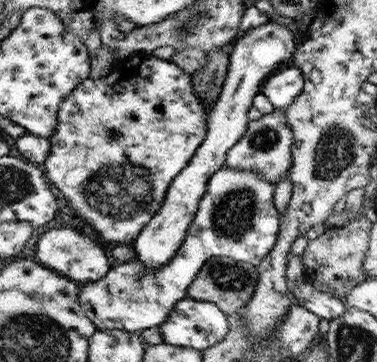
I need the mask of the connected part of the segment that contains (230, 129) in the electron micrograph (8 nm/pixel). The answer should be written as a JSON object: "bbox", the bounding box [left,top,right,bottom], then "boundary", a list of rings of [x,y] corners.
{"bbox":[132,21,296,270],"boundary":[[[270,21],[266,25],[256,27],[244,33],[238,41],[231,45],[229,50],[229,68],[224,78],[224,86],[220,96],[209,110],[209,131],[204,144],[196,152],[189,166],[173,180],[166,193],[166,200],[161,205],[160,211],[145,225],[144,231],[132,242],[136,250],[136,260],[140,260],[145,268],[159,270],[177,255],[189,229],[193,225],[194,216],[200,207],[202,196],[207,192],[209,180],[225,166],[228,152],[248,131],[249,123],[246,113],[252,107],[252,99],[260,91],[260,83],[272,71],[292,57],[296,45],[290,29],[284,25]]]}

